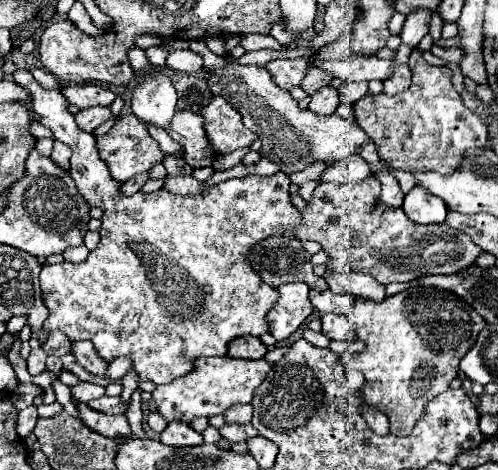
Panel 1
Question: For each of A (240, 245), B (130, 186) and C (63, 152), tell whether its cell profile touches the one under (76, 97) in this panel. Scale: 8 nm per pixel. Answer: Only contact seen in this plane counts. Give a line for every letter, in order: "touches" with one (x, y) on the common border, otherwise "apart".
A: touches (64, 96)
B: apart
C: apart

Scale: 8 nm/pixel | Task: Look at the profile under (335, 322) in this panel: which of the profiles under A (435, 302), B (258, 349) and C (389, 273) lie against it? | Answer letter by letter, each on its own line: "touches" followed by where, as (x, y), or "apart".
A: touches (352, 326)
B: apart
C: apart

